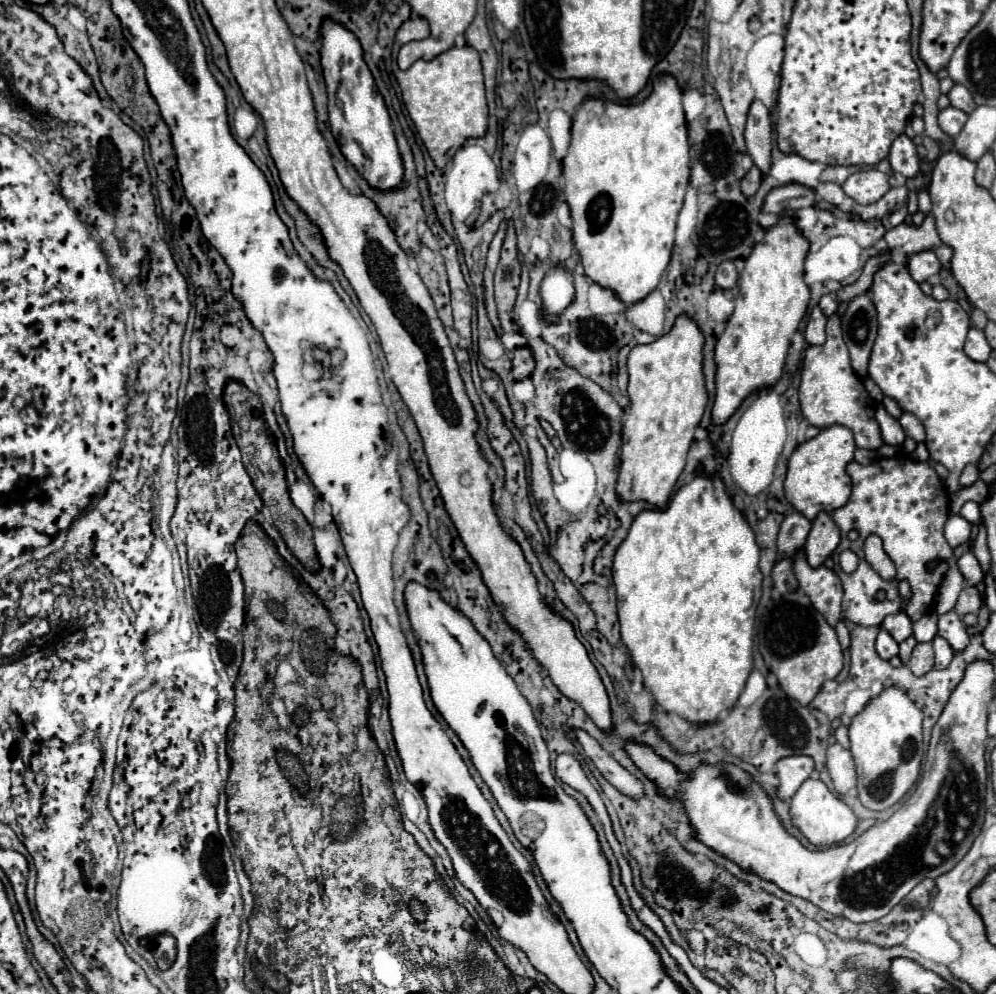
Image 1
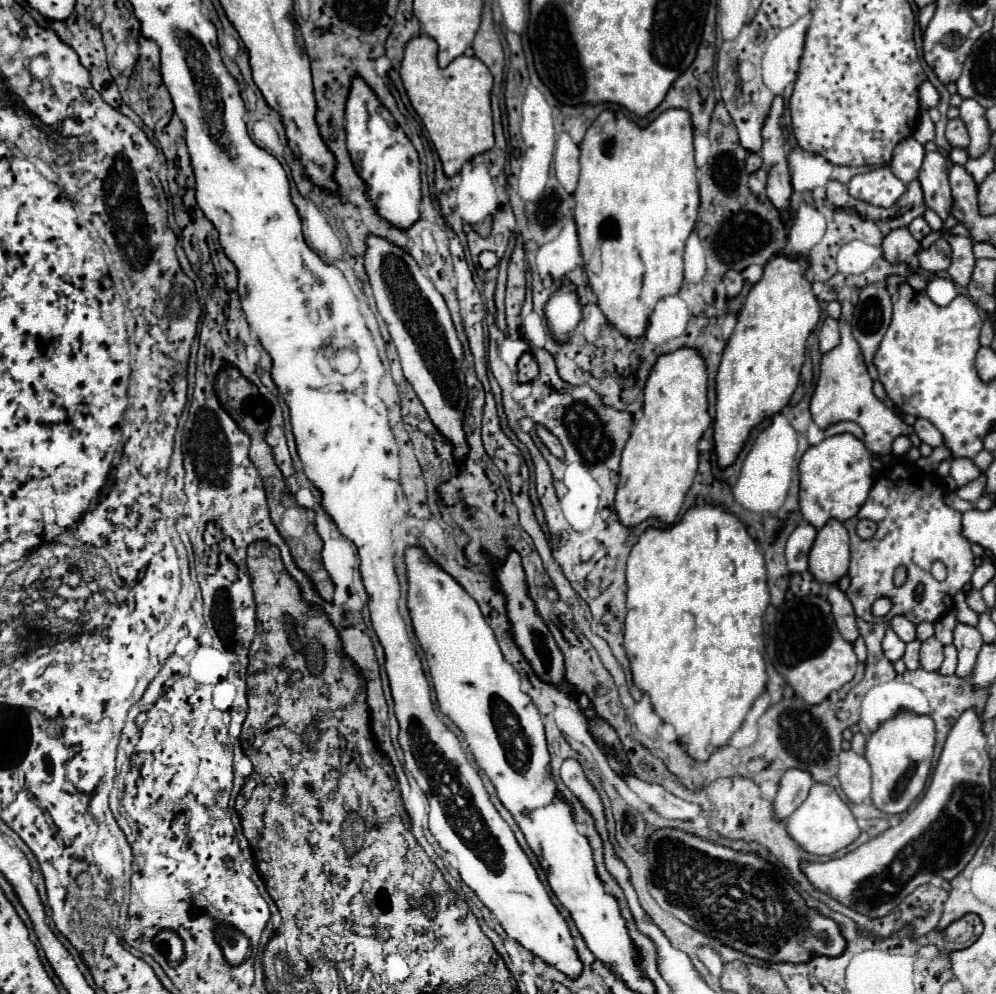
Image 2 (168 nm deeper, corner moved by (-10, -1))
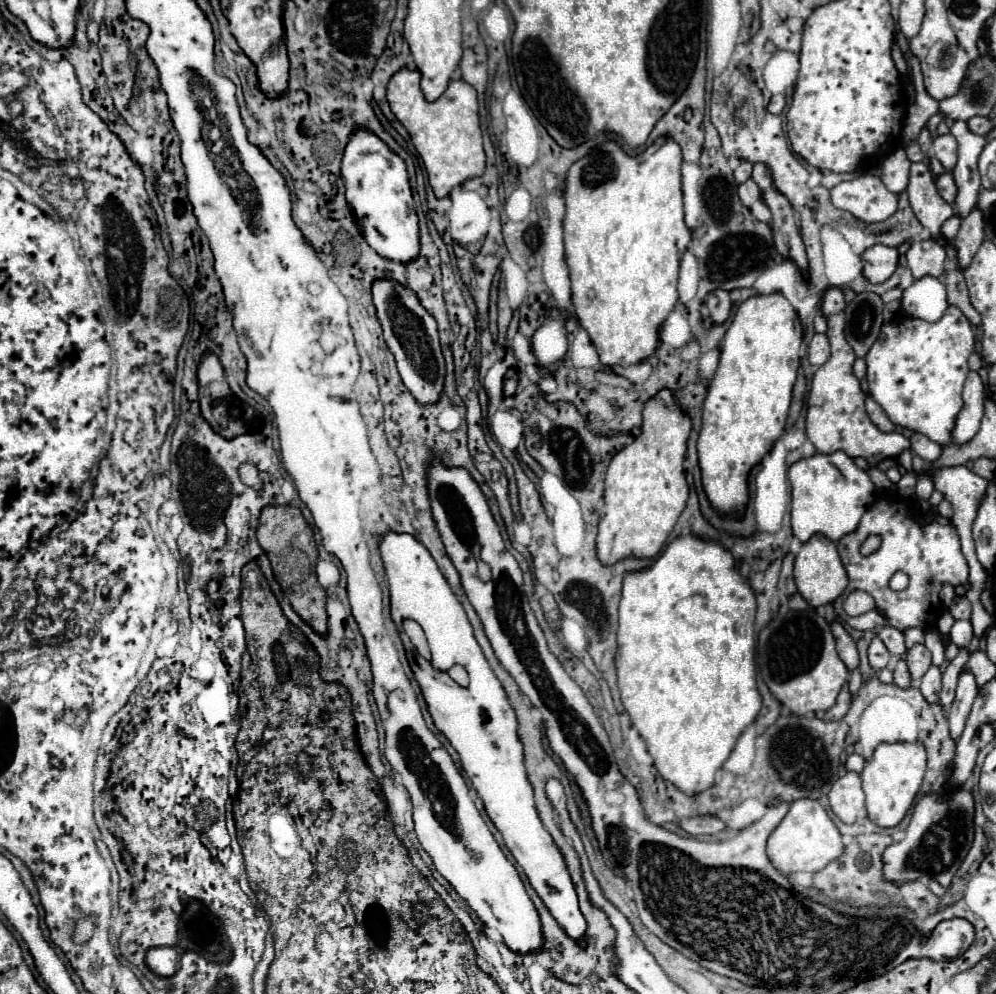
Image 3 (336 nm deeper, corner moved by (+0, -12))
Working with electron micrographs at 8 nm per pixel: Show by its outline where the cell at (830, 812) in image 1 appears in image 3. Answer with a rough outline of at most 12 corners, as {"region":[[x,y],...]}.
{"region":[[800,798],[768,838],[770,864],[818,872],[844,850],[818,800]]}

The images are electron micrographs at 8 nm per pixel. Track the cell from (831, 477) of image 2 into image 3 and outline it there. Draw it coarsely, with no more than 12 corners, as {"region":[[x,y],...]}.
{"region":[[844,452],[792,464],[792,532],[840,540],[874,502]]}

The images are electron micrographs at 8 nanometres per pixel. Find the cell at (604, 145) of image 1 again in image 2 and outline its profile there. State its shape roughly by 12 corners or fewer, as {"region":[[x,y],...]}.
{"region":[[602,111],[580,143],[580,249],[642,337],[700,205],[688,111]]}

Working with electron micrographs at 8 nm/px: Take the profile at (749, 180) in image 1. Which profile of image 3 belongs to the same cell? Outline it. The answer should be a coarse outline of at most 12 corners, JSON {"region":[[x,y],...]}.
{"region":[[752,178],[738,186],[742,204],[748,208],[762,196]]}

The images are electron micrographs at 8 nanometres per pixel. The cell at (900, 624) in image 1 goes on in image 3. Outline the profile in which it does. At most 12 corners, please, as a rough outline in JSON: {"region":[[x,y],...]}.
{"region":[[882,626],[878,638],[890,654],[904,656],[904,634],[894,626]]}

